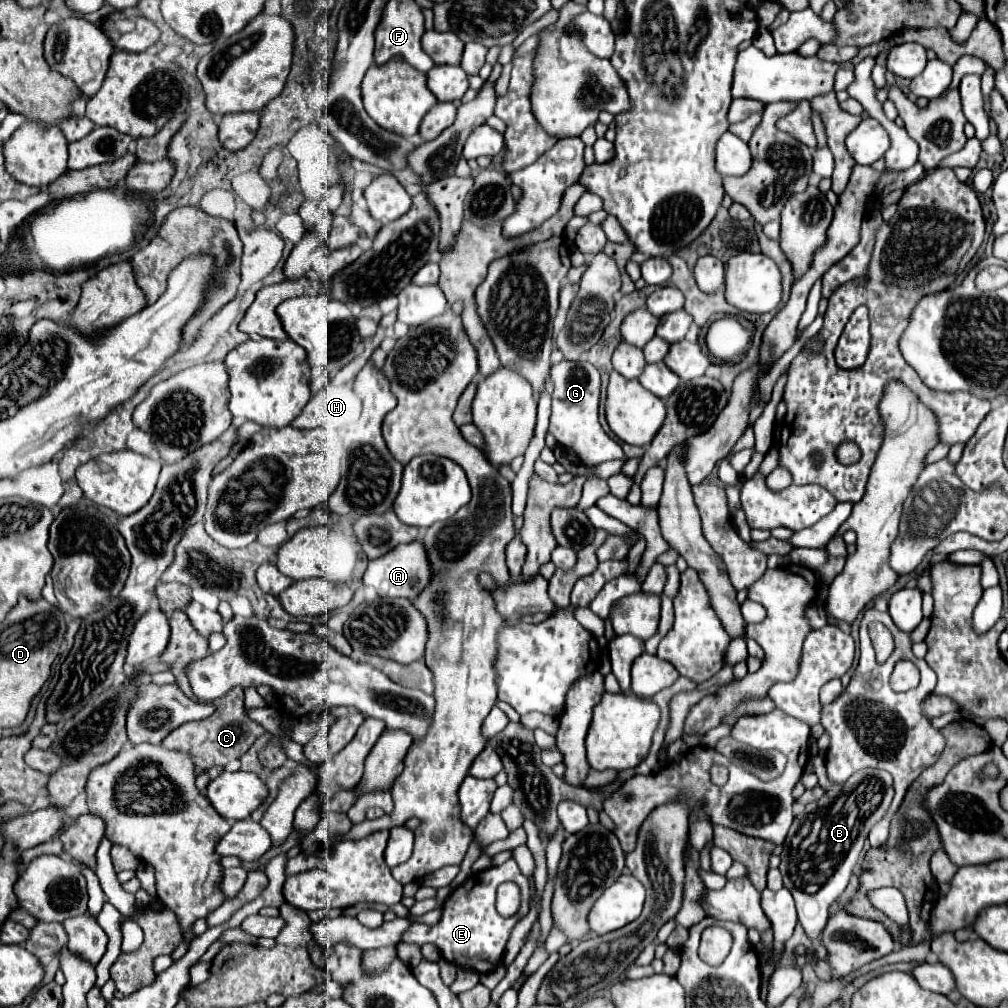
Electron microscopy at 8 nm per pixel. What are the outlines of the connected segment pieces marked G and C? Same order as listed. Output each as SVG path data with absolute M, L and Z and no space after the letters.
M562 361L552 367L550 379L554 381L550 433L556 437L556 441L564 449L574 451L584 465L598 465L608 459L626 459L622 447L598 423L600 371L588 361L580 361L580 363Z
M240 687L232 689L226 697L214 701L214 715L210 719L200 719L194 723L184 723L182 727L174 729L162 745L168 749L180 749L180 751L190 751L194 757L196 771L206 771L214 765L228 765L232 759L240 759L252 743L264 733L264 727L256 721L252 721L244 709L244 691Z

